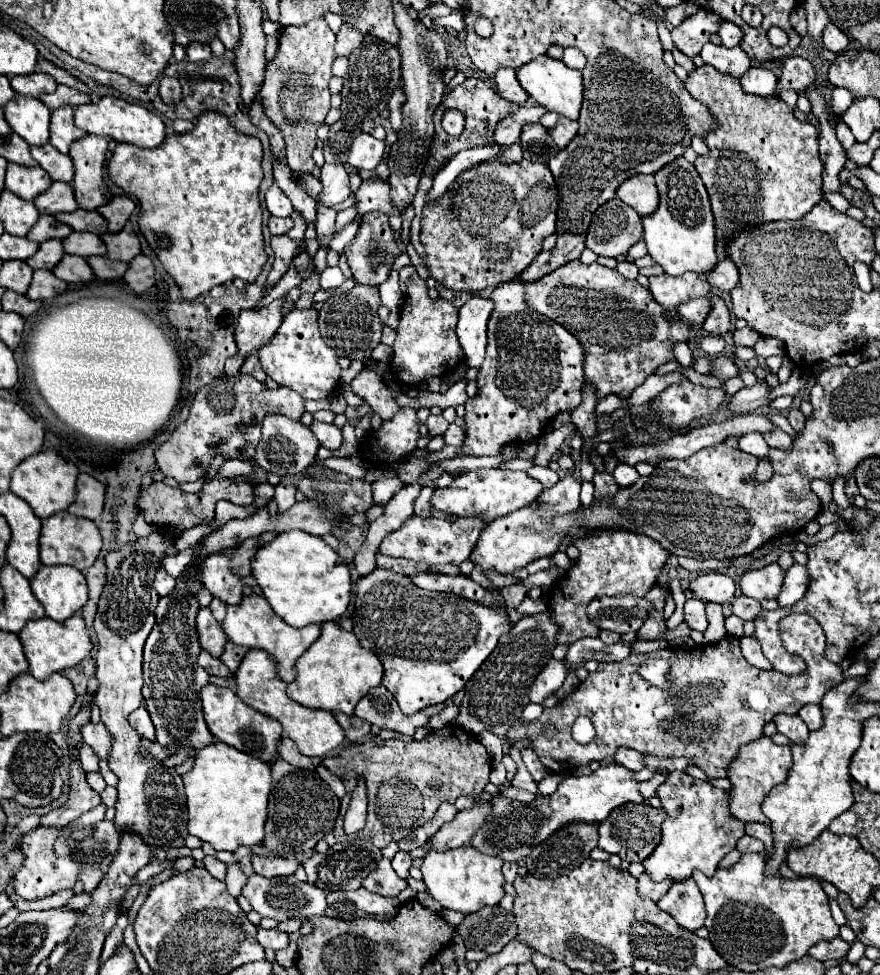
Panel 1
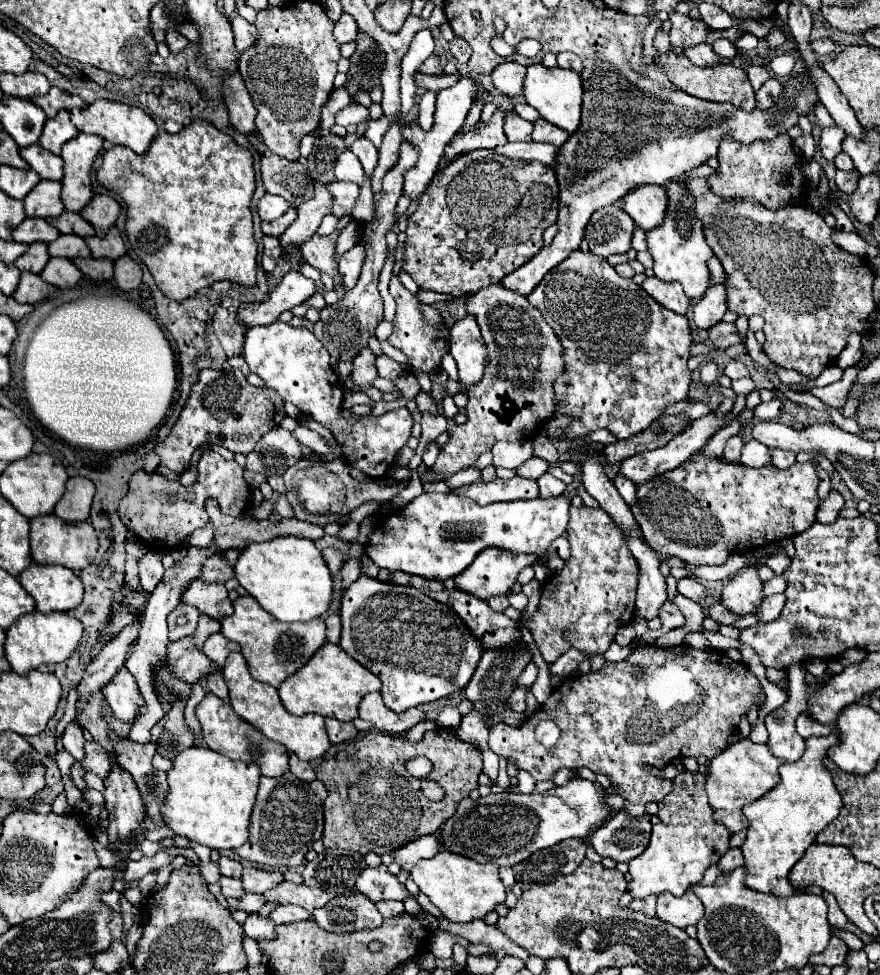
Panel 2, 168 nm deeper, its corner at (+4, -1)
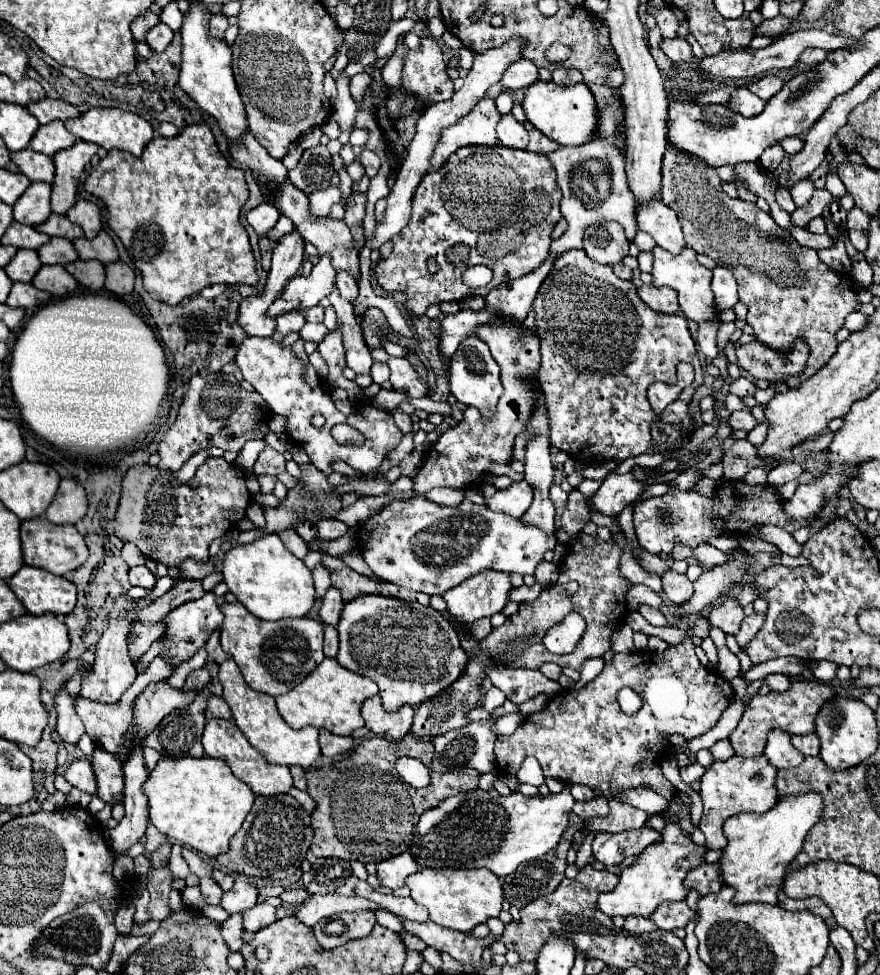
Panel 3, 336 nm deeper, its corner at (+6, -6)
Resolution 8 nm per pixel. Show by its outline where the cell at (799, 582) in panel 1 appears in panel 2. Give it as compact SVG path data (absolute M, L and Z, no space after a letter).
M784 593L764 597L762 605L758 607L760 621L774 621L780 615L780 611L784 609L784 605L786 605L786 595Z

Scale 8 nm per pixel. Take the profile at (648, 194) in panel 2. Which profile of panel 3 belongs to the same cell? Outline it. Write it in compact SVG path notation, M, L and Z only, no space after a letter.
M662 200L650 202L650 206L642 206L642 210L638 210L638 228L648 232L656 244L670 254L680 254L686 248L680 222Z

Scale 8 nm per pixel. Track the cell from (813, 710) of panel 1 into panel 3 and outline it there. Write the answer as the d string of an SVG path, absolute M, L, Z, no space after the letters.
M816 732L806 734L806 736L792 736L792 746L800 750L804 756L818 756L820 752L820 742Z

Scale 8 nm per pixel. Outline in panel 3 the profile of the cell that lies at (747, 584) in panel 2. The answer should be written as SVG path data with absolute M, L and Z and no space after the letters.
M726 598L726 602L722 602L720 606L714 606L708 612L710 626L720 628L724 634L734 634L736 636L742 620L744 620L742 606L738 606L738 602L734 598Z

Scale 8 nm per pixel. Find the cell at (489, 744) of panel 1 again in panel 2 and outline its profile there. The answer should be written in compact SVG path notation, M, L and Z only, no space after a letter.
M484 749L484 751L482 751L482 755L484 755L484 773L492 779L492 783L496 783L500 757L498 757L494 751L490 751L490 749Z

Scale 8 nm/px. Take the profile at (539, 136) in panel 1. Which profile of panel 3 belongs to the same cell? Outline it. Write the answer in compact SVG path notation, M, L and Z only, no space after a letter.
M506 114L498 122L498 140L508 148L526 148L528 134L526 128L514 120L512 114Z

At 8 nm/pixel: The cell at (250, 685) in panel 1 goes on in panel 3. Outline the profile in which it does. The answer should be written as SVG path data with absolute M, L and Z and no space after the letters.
M226 660L218 664L218 680L224 688L222 698L232 710L232 718L236 726L244 732L244 736L250 740L250 744L266 758L270 764L282 764L282 766L302 766L304 770L312 766L312 762L320 756L320 746L318 746L318 728L302 728L302 730L292 730L282 716L276 710L276 702L272 696L262 694L252 690L246 680L242 678L238 666L234 660Z

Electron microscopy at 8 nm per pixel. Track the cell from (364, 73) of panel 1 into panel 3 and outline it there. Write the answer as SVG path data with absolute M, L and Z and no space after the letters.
M314 146L304 150L298 166L288 170L288 180L304 194L328 188L332 176L334 176L334 166L326 146Z

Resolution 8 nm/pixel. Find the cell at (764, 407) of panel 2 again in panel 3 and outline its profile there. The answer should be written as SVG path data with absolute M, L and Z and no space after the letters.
M732 412L726 420L726 426L730 430L744 430L744 432L750 432L758 422L754 420L754 416L750 412Z

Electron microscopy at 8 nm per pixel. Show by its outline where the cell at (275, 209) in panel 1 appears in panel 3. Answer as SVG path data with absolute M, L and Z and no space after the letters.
M262 202L260 206L256 206L246 214L246 222L256 230L256 234L264 236L278 222L278 216L280 212L276 206L272 206L270 202Z

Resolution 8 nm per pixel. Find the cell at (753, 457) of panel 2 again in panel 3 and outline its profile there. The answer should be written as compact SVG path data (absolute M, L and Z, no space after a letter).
M752 468L752 470L744 476L744 482L748 482L750 486L754 486L754 484L766 484L766 476L768 476L766 470L762 470L762 468Z

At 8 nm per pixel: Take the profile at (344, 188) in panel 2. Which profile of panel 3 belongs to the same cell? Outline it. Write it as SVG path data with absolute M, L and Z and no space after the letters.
M328 186L326 190L318 190L308 196L310 200L310 214L314 216L326 216L330 212L330 206L340 200L342 192L334 186Z

